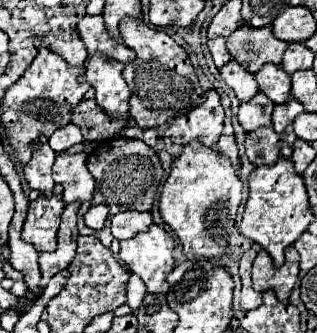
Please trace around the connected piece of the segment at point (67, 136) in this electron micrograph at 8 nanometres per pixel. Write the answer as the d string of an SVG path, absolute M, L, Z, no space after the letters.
M73 123L57 129L49 137L49 145L51 145L51 149L55 149L55 153L63 153L63 151L67 151L69 147L73 147L77 143L83 143L83 135L81 135L79 127L73 125Z

